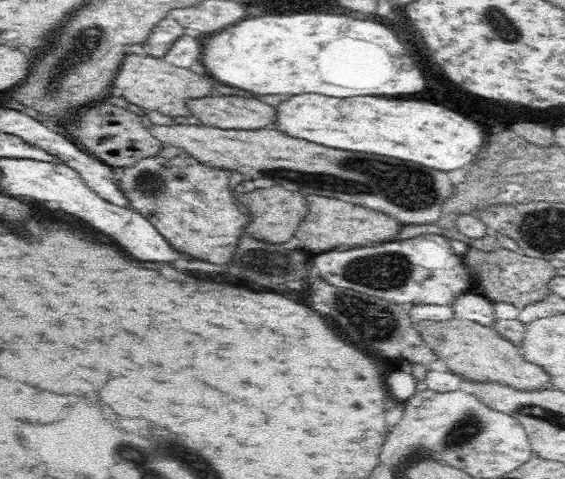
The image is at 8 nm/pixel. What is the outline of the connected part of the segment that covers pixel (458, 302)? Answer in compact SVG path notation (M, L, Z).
M478 291L458 293L448 304L452 315L458 319L470 319L487 327L492 327L496 320L493 315L492 302Z

